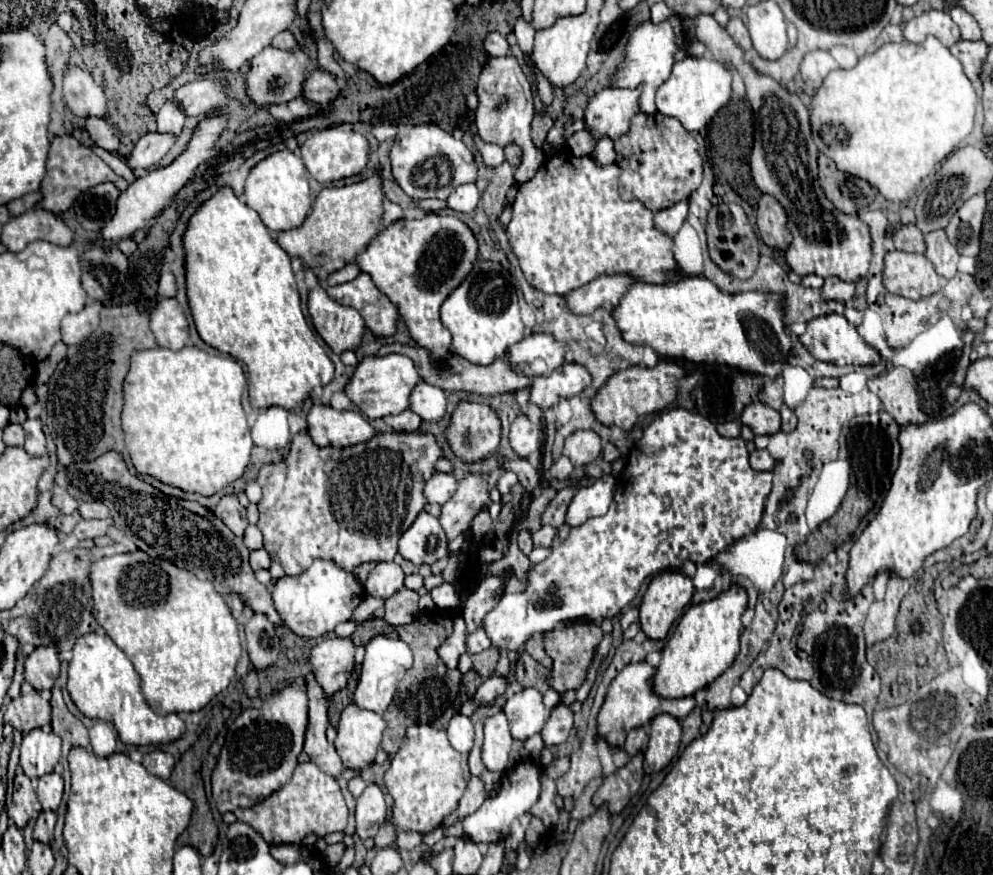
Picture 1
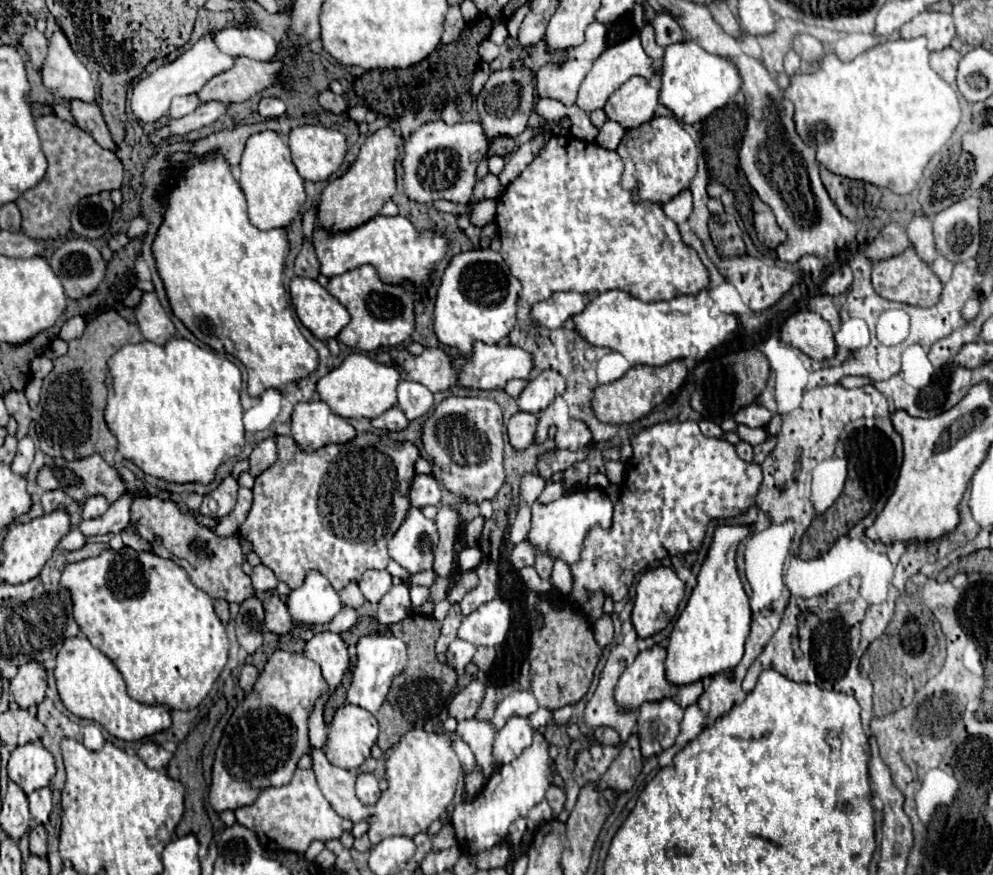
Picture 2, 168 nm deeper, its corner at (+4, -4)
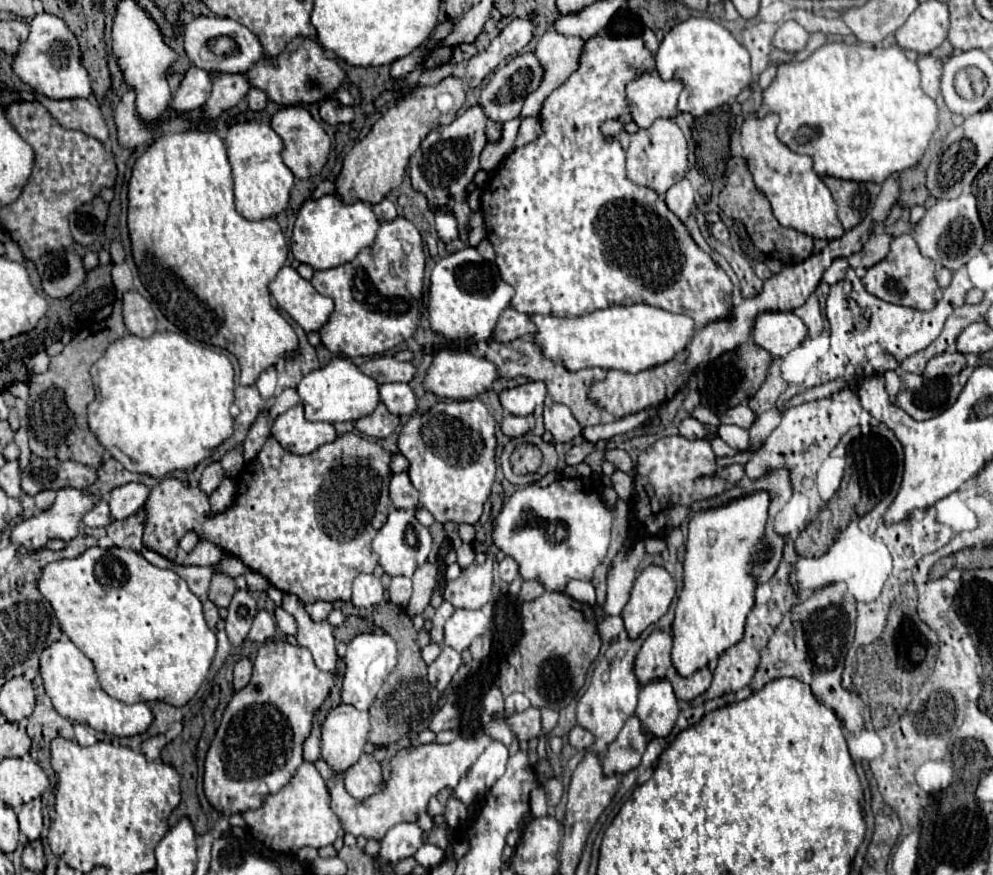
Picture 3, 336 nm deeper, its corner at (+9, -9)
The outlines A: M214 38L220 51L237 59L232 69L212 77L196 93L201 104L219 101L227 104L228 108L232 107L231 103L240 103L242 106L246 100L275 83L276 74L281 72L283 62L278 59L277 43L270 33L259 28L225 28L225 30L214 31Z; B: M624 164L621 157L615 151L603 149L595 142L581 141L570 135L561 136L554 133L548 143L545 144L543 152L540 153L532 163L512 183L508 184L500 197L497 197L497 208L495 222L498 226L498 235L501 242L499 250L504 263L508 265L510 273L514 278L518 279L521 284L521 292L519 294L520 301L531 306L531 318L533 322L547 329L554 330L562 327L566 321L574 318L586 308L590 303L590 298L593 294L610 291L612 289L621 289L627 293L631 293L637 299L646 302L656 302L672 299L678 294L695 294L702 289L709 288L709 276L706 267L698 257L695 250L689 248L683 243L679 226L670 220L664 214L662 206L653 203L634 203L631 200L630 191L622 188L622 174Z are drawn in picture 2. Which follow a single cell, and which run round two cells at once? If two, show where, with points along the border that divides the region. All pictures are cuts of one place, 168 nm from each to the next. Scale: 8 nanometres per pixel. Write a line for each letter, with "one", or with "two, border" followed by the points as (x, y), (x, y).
A: two, border (237, 58), (243, 55), (262, 61), (277, 59)
B: two, border (591, 295), (574, 290), (558, 291), (544, 300), (535, 302), (531, 306)

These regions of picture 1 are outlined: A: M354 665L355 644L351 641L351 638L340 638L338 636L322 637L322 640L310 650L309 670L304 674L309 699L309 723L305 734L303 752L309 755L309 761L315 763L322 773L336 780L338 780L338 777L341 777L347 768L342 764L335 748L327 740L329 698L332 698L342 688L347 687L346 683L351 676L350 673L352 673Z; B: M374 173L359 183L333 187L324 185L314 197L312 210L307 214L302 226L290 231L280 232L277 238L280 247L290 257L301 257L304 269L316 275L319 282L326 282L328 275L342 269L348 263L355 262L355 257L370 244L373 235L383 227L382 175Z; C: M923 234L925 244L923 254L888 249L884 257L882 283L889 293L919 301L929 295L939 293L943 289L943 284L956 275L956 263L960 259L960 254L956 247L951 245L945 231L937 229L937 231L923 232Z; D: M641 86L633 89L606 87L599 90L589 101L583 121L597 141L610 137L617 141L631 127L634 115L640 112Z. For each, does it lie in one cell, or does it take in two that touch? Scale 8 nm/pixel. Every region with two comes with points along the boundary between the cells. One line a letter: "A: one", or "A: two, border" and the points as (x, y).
A: two, border (309, 669), (320, 689), (328, 698)
B: one
C: two, border (922, 254), (928, 259), (934, 270), (946, 280)
D: one

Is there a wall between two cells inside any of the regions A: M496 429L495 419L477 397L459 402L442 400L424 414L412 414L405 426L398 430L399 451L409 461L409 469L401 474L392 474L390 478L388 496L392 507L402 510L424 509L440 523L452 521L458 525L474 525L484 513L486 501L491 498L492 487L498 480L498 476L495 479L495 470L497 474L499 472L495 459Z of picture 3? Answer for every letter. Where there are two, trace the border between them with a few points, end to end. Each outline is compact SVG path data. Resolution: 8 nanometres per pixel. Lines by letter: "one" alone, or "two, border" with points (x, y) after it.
A: two, border (405, 473), (408, 475), (410, 483), (418, 492), (416, 508)

